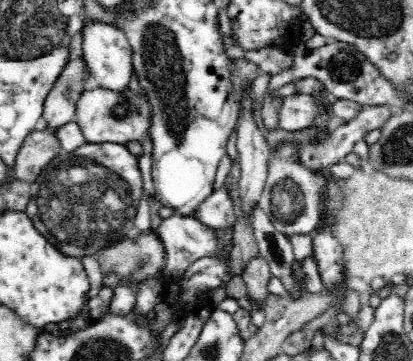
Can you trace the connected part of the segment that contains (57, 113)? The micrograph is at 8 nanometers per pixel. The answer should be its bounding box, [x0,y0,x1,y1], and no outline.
[41,31,91,134]

